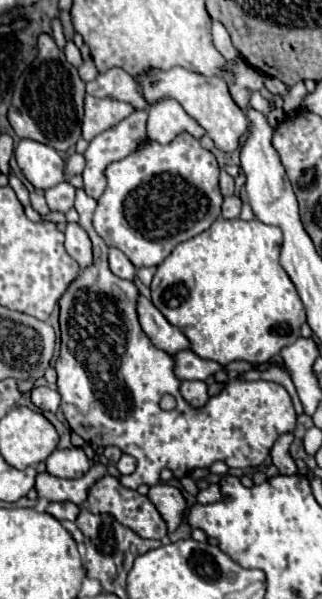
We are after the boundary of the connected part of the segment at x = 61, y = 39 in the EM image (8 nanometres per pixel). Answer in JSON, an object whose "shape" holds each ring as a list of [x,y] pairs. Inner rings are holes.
{"shape":[[[57,17],[51,22],[52,36],[57,44],[57,46],[63,50],[66,45],[66,38],[63,33],[63,27],[60,19]]]}

